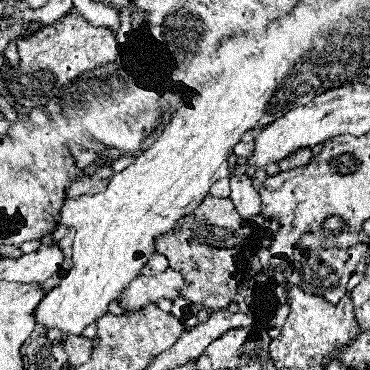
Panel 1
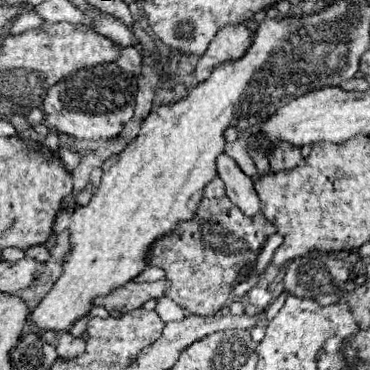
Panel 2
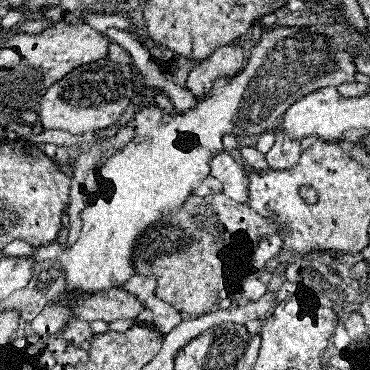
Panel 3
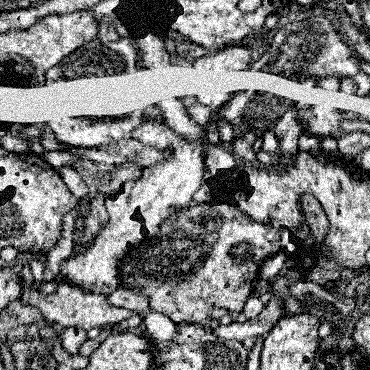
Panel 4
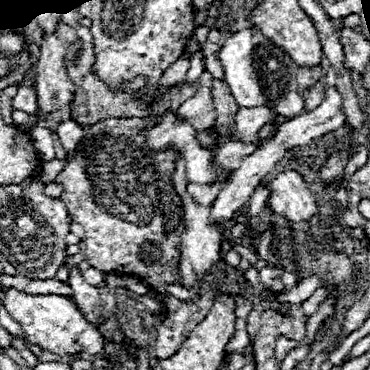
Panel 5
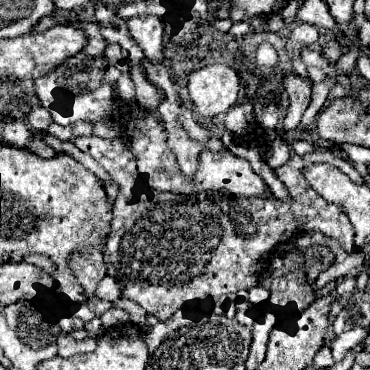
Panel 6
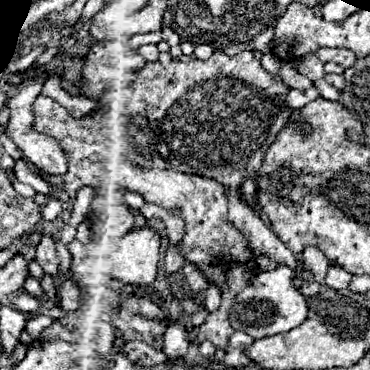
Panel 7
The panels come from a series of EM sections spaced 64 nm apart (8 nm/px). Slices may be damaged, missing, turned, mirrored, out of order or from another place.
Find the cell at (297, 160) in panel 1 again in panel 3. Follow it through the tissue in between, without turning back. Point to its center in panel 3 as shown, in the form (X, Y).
(285, 154)

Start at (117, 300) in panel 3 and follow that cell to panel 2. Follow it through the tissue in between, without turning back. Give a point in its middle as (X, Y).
(127, 298)

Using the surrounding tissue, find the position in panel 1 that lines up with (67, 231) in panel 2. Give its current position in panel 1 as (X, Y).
(75, 220)

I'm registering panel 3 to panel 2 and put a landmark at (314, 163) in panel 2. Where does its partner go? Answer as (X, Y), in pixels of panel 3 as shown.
(311, 163)

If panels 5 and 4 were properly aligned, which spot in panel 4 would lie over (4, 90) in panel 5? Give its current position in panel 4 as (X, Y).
(58, 359)

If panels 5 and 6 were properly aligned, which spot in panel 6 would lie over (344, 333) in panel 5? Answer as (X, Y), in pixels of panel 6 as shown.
(361, 57)

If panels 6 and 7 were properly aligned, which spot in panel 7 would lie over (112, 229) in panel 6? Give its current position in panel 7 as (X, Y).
(268, 156)

